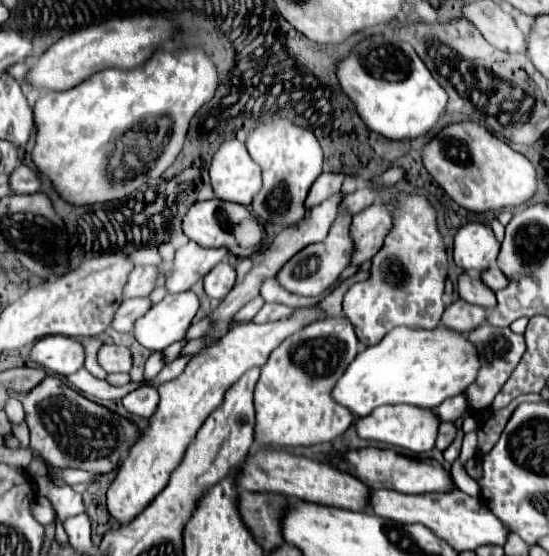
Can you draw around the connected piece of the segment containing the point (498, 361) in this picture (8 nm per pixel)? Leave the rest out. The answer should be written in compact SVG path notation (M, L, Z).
M488 321L482 323L480 327L476 327L474 331L470 331L470 333L468 333L468 341L470 341L470 343L476 347L476 351L478 351L480 371L478 371L476 381L464 391L464 397L466 397L466 401L468 401L468 407L466 407L466 413L464 413L460 419L454 421L458 433L456 433L456 439L452 441L452 445L444 451L444 459L446 459L448 463L452 463L452 461L460 455L462 437L464 437L464 433L462 433L462 421L464 421L468 415L478 415L478 413L484 413L484 411L490 409L494 397L498 395L498 391L502 389L502 385L508 381L510 373L516 369L516 365L518 365L518 361L520 361L520 357L522 357L522 353L524 353L524 349L526 349L526 343L524 343L524 337L522 337L522 335L512 333L508 327L504 327L504 329L502 329L502 327L494 327L494 325L490 325Z

